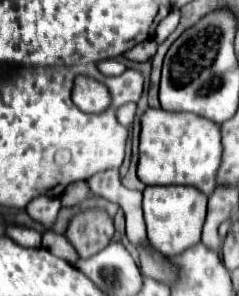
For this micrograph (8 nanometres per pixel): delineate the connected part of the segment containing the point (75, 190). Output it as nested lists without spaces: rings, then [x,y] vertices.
[[[77,182],[77,184],[71,184],[63,196],[61,196],[61,204],[63,206],[73,206],[73,204],[79,204],[81,200],[85,200],[89,196],[89,188],[85,182]]]

